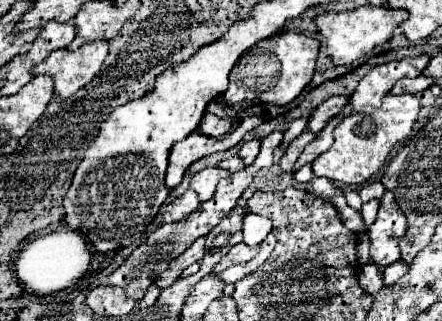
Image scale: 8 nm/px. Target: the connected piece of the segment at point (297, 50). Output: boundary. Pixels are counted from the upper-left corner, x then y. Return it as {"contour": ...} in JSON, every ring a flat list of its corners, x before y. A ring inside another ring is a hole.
{"contour":[[279,33,271,37,271,53,279,57,279,81,267,89,267,93,259,93,259,103,273,103,273,105,287,105,291,103,311,81,315,59,319,53,319,41,313,37,307,37,303,33]]}

